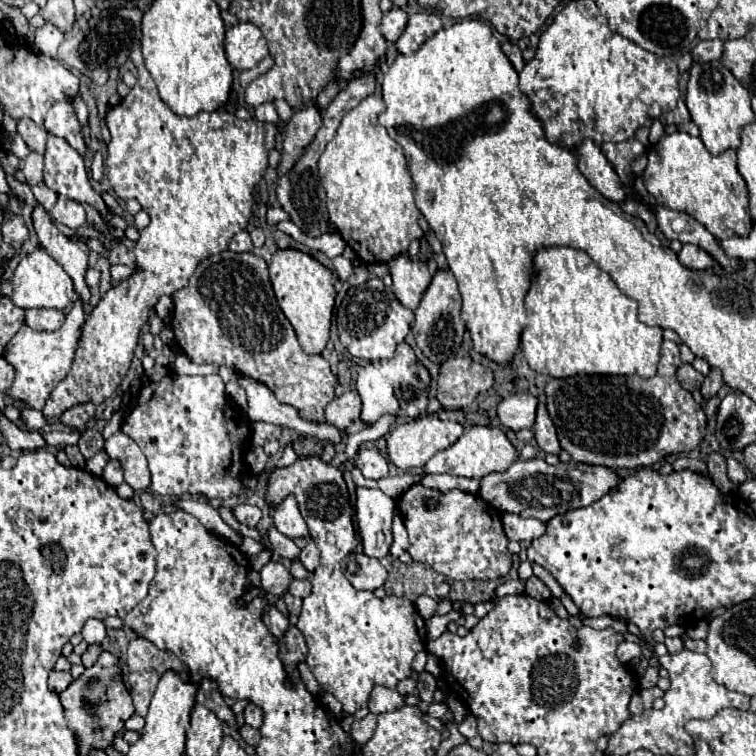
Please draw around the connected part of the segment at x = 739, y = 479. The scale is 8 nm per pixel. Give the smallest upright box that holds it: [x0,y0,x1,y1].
[728,458,746,484]

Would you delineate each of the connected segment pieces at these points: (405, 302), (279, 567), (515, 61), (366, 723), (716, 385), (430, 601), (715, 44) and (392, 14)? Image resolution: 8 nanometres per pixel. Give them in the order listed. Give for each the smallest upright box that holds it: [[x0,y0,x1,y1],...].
[[388,256,432,310],[260,560,292,598],[502,42,524,72],[352,714,376,746],[700,368,723,400],[414,596,438,620],[692,40,722,62],[380,8,408,42]]

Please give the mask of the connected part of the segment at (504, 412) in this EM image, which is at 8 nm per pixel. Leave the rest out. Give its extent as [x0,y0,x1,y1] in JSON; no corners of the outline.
[498,392,538,432]

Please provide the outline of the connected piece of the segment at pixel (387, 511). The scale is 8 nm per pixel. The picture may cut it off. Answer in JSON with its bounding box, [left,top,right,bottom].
[355,488,394,560]

